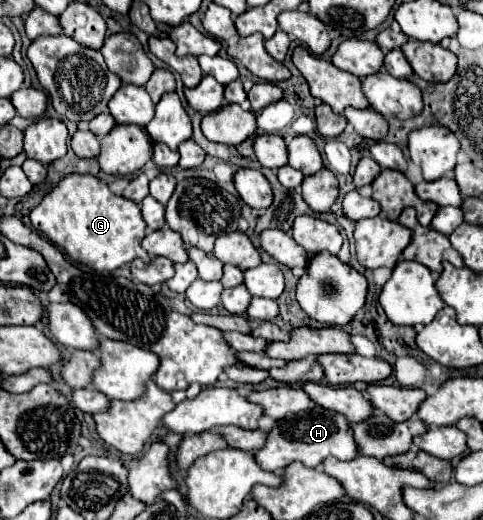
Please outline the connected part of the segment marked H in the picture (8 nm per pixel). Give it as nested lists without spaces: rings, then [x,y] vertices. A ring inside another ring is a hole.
[[[317,406],[311,412],[303,412],[281,420],[279,426],[269,432],[267,444],[255,454],[255,460],[263,470],[279,472],[295,460],[303,462],[305,466],[319,466],[327,456],[335,456],[339,460],[353,460],[357,454],[359,448],[347,418],[339,412],[331,412]]]

